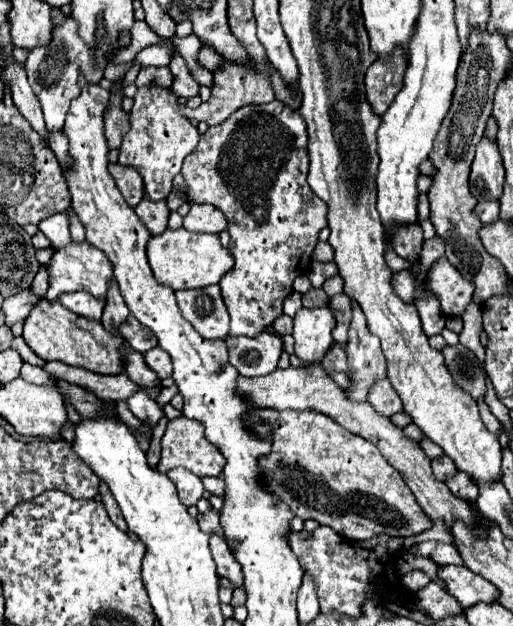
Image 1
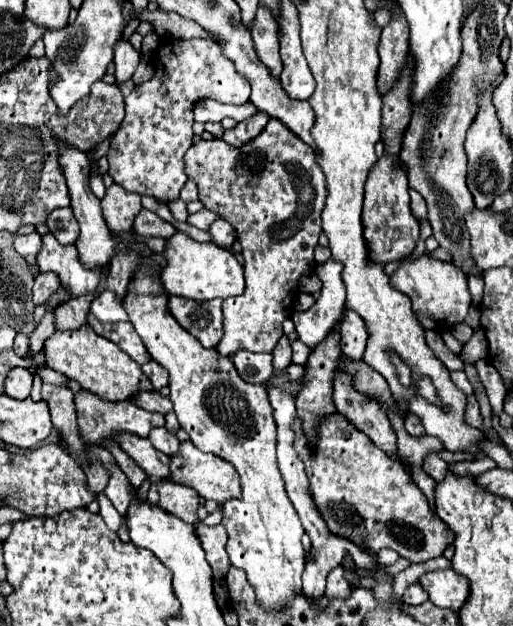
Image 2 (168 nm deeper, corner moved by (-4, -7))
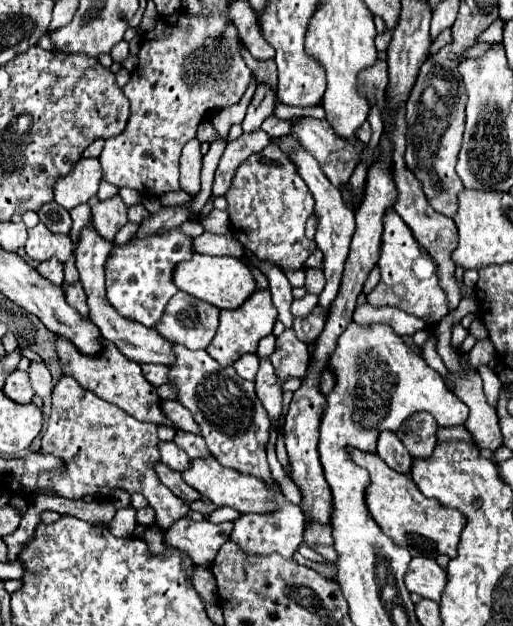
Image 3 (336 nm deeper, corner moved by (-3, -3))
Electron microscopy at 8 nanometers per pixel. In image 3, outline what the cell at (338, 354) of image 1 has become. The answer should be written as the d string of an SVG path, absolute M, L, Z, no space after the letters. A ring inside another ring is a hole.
M381 433L379 435L379 443L377 443L377 455L389 465L393 467L397 473L409 473L411 471L411 455L405 451L403 443L399 441L399 437L395 433Z

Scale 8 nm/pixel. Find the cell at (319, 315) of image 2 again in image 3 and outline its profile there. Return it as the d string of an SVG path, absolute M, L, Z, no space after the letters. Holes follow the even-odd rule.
M293 135L275 137L273 141L279 141L283 151L289 153L289 159L295 163L295 167L299 167L299 175L303 177L303 181L307 183L311 195L315 197L315 209L313 209L313 215L317 217L315 243L325 255L325 271L323 273L325 273L325 279L327 279L327 285L325 285L323 293L319 295L319 305L323 309L327 309L333 303L333 299L337 297L337 293L339 293L339 285L341 285L341 277L343 277L343 265L345 265L345 259L347 259L347 253L349 253L351 235L355 231L355 215L353 215L353 211L349 207L345 207L341 189L335 187L327 179L327 175L323 175L323 169L319 167L319 163L315 163L313 155L305 147L299 147L299 141Z

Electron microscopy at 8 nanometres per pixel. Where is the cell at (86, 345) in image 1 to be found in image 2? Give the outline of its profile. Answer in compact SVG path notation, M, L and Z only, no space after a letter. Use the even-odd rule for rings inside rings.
M78 327L68 331L56 331L52 337L44 341L46 365L68 375L72 381L78 381L82 389L106 399L106 401L126 401L140 389L152 389L152 383L142 373L140 365L130 359L116 343L96 335L92 327Z

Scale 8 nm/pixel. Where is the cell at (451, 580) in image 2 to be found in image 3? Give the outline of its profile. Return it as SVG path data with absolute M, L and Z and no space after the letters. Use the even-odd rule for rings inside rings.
M413 557L405 575L405 585L411 593L419 593L435 603L441 601L441 593L447 583L447 573L429 557Z

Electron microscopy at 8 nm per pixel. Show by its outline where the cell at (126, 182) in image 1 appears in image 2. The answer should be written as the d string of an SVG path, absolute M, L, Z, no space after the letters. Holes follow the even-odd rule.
M118 183L106 189L106 195L102 199L102 213L106 219L108 229L114 233L130 231L134 217L142 211L142 197L130 191L124 191Z

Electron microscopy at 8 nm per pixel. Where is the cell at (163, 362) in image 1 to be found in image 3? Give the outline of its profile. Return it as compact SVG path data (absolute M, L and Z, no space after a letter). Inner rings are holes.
M141 365L141 369L143 369L143 377L155 387L169 381L169 369L163 365Z

